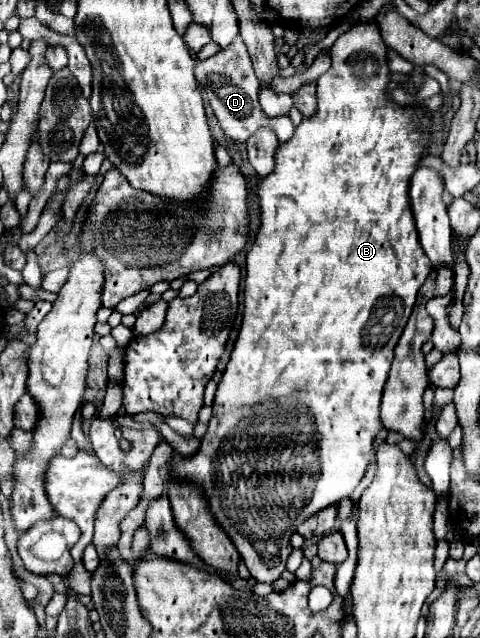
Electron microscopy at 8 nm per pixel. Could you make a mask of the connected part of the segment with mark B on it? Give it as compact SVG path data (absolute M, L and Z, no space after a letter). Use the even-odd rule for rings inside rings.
M374 21L358 23L356 27L340 35L330 47L330 57L332 57L332 67L318 79L316 87L316 97L318 97L316 117L304 119L296 127L294 137L286 143L280 143L276 151L276 167L268 177L260 181L258 187L262 225L246 257L242 325L214 395L214 405L212 405L214 415L208 421L208 429L200 441L198 451L188 457L182 457L176 463L172 461L166 465L170 481L192 483L204 489L212 517L232 539L250 575L260 583L274 583L284 573L286 559L292 551L290 537L296 531L296 527L314 513L322 511L324 507L338 503L342 497L348 497L362 481L366 467L374 457L372 441L376 433L382 429L378 419L378 407L384 383L388 379L392 353L410 317L416 293L420 285L426 281L428 273L432 271L430 261L424 257L420 243L416 241L416 229L412 229L412 213L408 213L408 177L412 177L412 173L416 171L416 163L426 151L424 147L428 147L430 135L424 133L424 129L430 125L430 121L424 119L422 109L400 107L386 95L386 85L390 81L386 65L386 43L382 41L380 29Z

